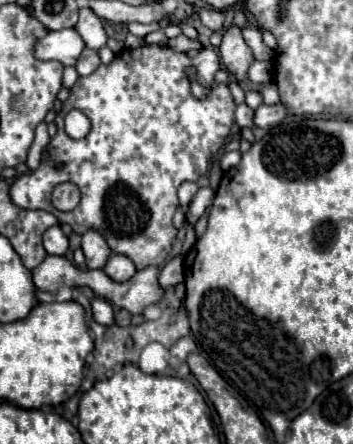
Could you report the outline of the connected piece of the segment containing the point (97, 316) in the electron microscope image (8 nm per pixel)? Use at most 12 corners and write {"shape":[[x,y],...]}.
{"shape":[[92,299],[92,315],[100,325],[114,325],[112,305]]}

